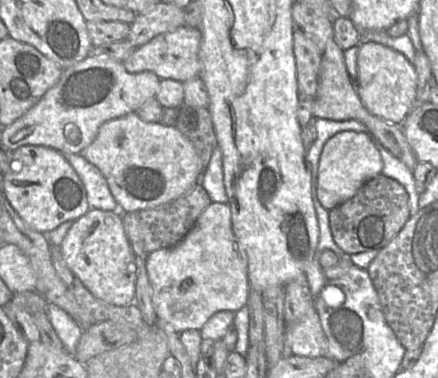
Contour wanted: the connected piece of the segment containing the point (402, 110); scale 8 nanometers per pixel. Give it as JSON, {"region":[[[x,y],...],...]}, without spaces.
{"region":[[[361,41],[358,45],[356,89],[372,115],[387,123],[401,125],[413,109],[417,80],[414,65],[402,53],[371,41]]]}

